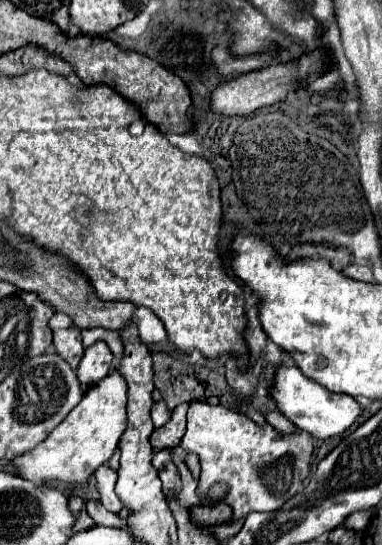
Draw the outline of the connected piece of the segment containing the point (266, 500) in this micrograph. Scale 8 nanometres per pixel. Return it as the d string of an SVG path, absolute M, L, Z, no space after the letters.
M195 401L187 411L187 429L179 447L199 457L199 493L203 499L213 483L229 485L223 501L231 505L233 521L253 511L277 511L295 497L309 475L313 455L313 439L305 431L283 435L269 423L257 425L243 413L201 401Z

